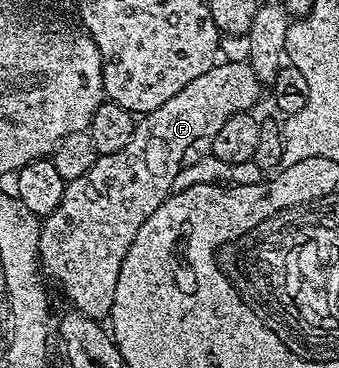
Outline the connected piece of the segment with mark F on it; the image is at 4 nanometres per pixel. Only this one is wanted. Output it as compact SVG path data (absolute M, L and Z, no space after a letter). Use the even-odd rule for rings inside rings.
M247 60L224 61L214 64L210 71L198 75L198 79L186 83L178 95L173 95L154 111L143 114L134 127L134 135L130 135L130 143L122 151L114 151L114 155L97 156L94 167L86 171L86 175L78 175L78 179L67 182L64 186L62 203L50 216L43 218L40 227L39 264L48 272L48 277L64 292L71 308L87 317L104 319L112 312L114 303L114 287L118 287L118 271L122 267L122 259L126 251L130 251L130 243L134 243L134 235L138 235L138 227L162 207L162 203L172 193L171 184L178 171L197 163L204 156L211 154L214 135L230 119L230 115L247 113L252 104L260 97L262 86Z

